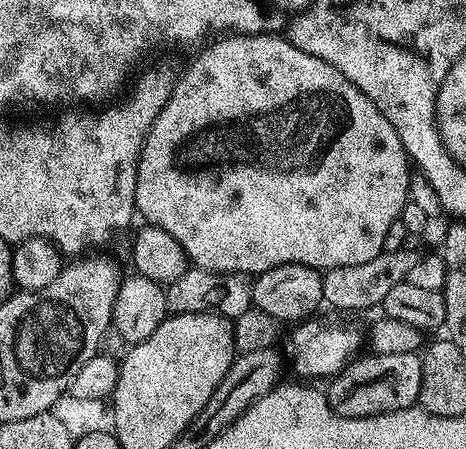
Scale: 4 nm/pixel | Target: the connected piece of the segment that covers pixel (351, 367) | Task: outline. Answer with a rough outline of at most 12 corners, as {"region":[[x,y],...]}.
{"region":[[417,353],[367,354],[336,373],[328,405],[346,418],[411,408]]}

